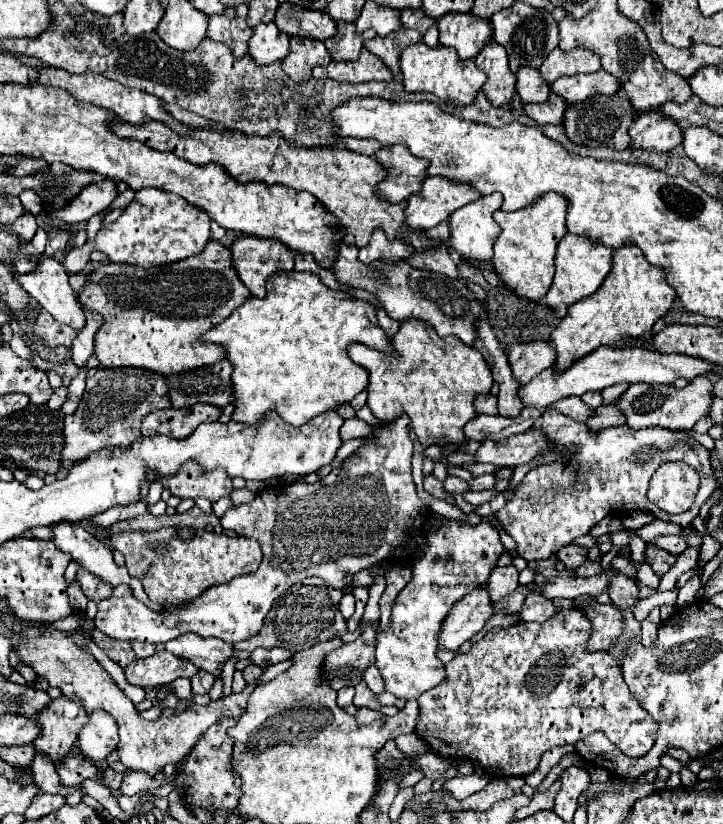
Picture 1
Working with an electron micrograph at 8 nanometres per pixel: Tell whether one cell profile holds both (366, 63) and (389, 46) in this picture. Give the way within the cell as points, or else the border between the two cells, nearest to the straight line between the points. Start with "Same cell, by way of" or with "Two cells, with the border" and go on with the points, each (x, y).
Two cells, with the border (364, 47), (369, 52), (371, 52), (371, 54), (375, 54), (375, 56), (378, 56), (387, 65), (387, 68), (390, 68), (393, 71), (394, 79)

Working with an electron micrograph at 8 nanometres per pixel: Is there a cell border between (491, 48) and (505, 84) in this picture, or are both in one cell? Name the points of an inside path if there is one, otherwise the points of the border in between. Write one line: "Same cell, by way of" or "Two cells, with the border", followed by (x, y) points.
Same cell, by way of (502, 61)

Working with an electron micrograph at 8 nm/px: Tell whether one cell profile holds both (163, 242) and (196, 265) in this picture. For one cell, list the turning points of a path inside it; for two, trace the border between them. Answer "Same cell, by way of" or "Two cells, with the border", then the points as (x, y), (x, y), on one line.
Two cells, with the border (108, 261), (110, 263), (144, 269), (161, 267), (165, 264), (180, 262), (181, 260), (191, 258), (191, 256), (201, 254), (207, 242), (211, 239)

